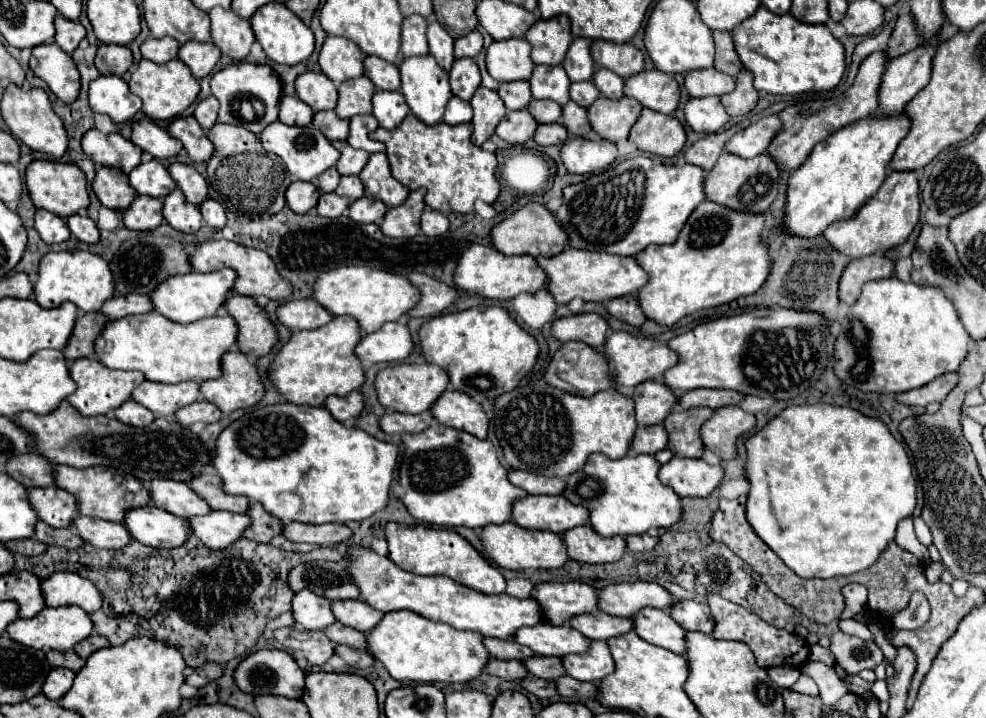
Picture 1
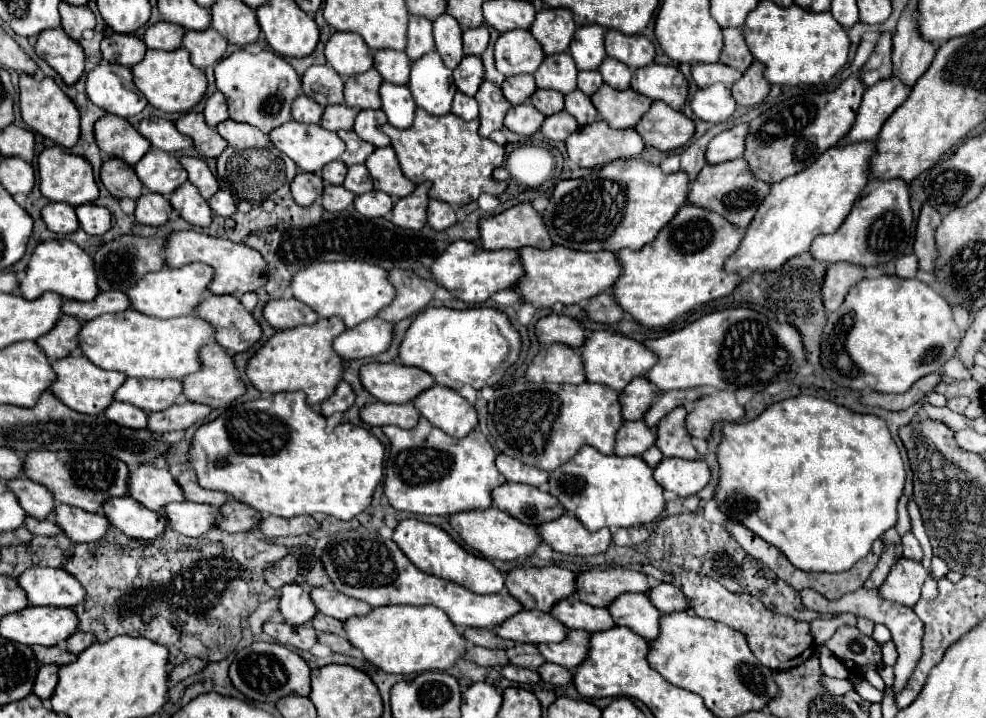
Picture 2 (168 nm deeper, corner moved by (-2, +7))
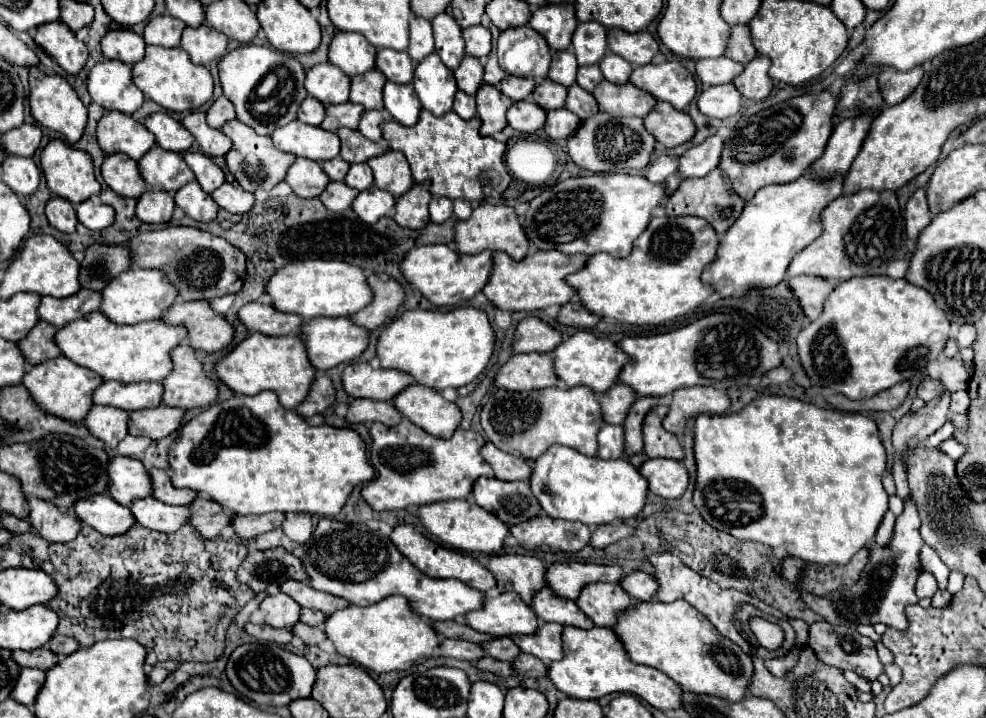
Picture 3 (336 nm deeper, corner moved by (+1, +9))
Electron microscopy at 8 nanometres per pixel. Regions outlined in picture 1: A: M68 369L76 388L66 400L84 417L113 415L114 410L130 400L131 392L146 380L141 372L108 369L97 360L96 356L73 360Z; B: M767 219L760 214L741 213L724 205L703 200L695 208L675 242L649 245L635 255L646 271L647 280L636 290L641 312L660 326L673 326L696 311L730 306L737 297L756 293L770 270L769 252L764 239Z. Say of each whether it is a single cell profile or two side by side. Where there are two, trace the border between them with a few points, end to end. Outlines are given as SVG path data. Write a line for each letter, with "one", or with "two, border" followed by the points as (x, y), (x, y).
A: one
B: one

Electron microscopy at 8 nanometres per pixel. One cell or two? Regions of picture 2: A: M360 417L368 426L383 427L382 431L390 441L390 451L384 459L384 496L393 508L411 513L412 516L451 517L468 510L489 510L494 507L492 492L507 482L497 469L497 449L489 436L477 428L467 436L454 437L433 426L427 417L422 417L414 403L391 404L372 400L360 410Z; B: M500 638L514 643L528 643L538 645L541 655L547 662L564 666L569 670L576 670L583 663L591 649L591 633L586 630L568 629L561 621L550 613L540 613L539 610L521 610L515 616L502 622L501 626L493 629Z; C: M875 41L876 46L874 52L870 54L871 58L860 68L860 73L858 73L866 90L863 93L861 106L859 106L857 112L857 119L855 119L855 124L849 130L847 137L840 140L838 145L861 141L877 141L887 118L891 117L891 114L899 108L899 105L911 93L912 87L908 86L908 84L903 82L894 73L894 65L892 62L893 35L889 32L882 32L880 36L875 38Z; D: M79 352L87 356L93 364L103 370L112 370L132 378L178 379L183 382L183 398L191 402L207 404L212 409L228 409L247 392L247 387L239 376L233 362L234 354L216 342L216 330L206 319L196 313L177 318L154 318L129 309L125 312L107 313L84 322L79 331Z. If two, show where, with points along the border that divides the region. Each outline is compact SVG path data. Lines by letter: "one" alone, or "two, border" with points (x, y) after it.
A: two, border (421, 416), (418, 422), (410, 428), (403, 428), (394, 424), (387, 424), (383, 427)
B: two, border (568, 629), (566, 636), (561, 641), (540, 643), (538, 645)
C: two, border (893, 73), (879, 79), (866, 87)
D: two, border (215, 342), (209, 342), (199, 352), (202, 367), (197, 371), (189, 373), (182, 381)

